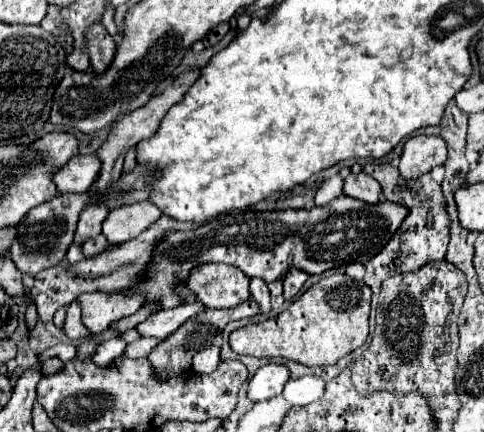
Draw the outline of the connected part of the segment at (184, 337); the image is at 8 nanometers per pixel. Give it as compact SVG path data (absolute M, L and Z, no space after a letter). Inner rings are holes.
M245 300L235 308L223 308L223 310L205 310L199 316L193 316L191 320L187 320L187 324L183 324L183 328L179 328L177 332L173 332L173 336L165 338L147 358L153 364L153 368L159 372L161 378L167 376L179 376L179 372L187 372L187 368L191 368L191 360L197 352L205 350L211 346L213 338L217 334L223 332L223 328L231 322L231 320L241 320L241 318L251 318L259 314L259 306L255 304L255 300Z

